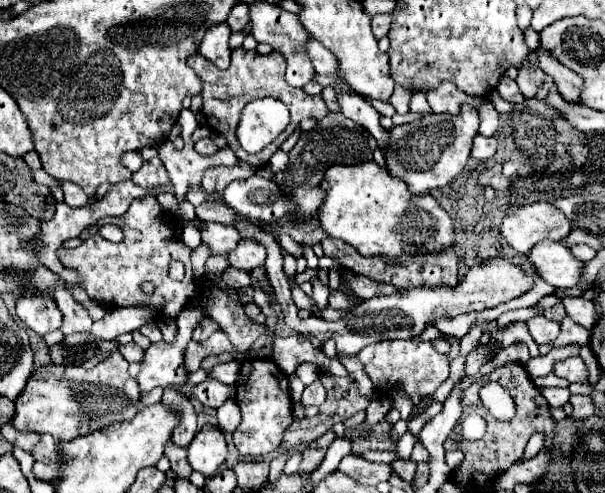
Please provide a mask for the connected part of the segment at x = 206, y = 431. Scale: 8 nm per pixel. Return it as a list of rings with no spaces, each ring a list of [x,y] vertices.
[[[204,425],[188,447],[188,461],[194,471],[212,477],[226,461],[228,449],[224,433],[214,425]]]

